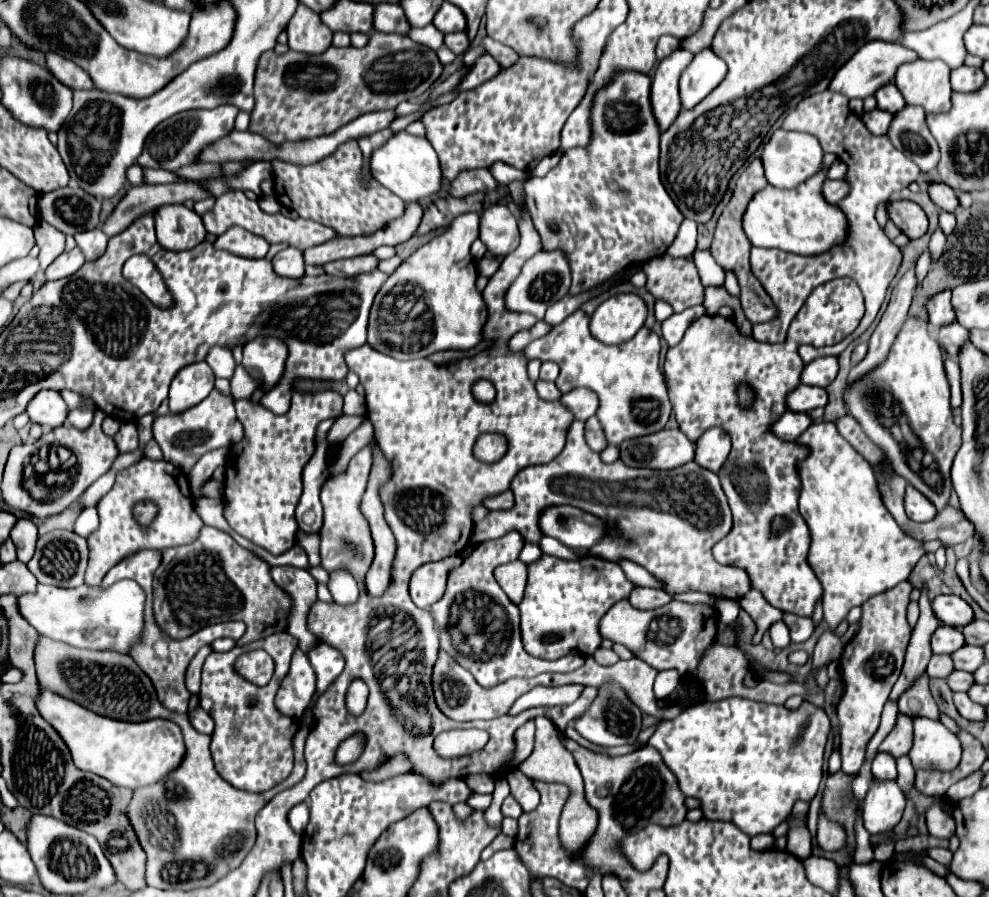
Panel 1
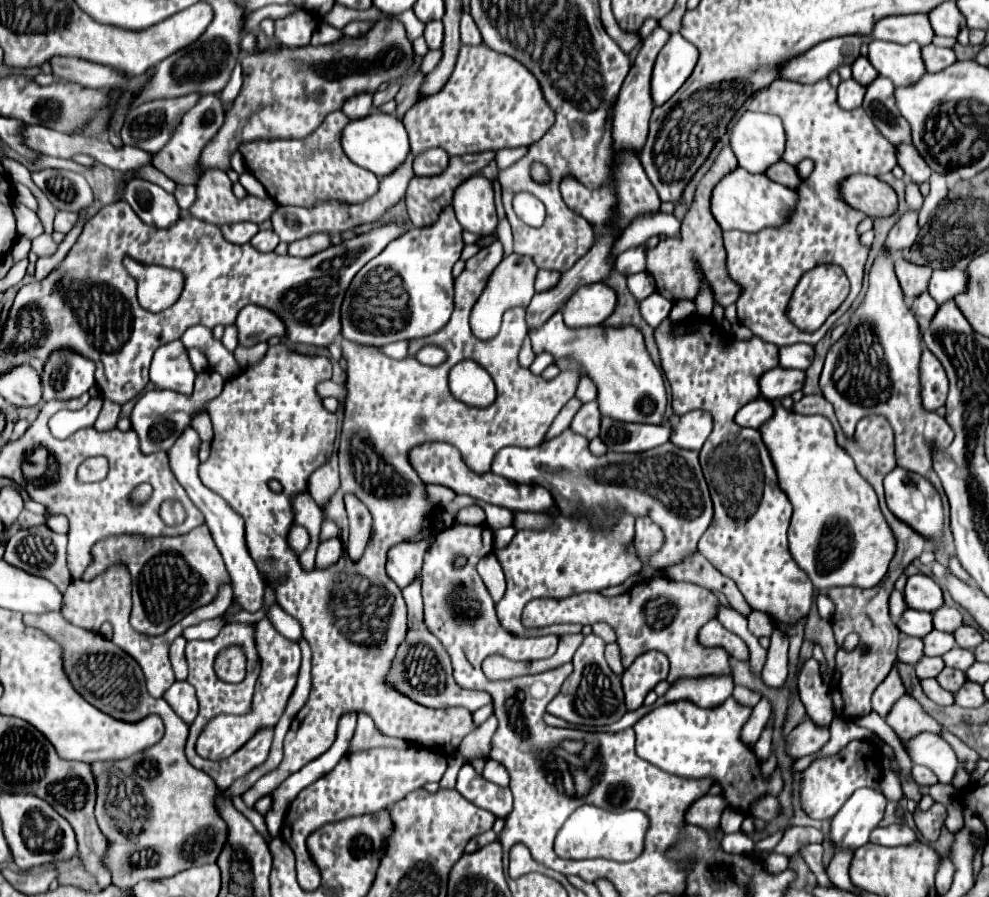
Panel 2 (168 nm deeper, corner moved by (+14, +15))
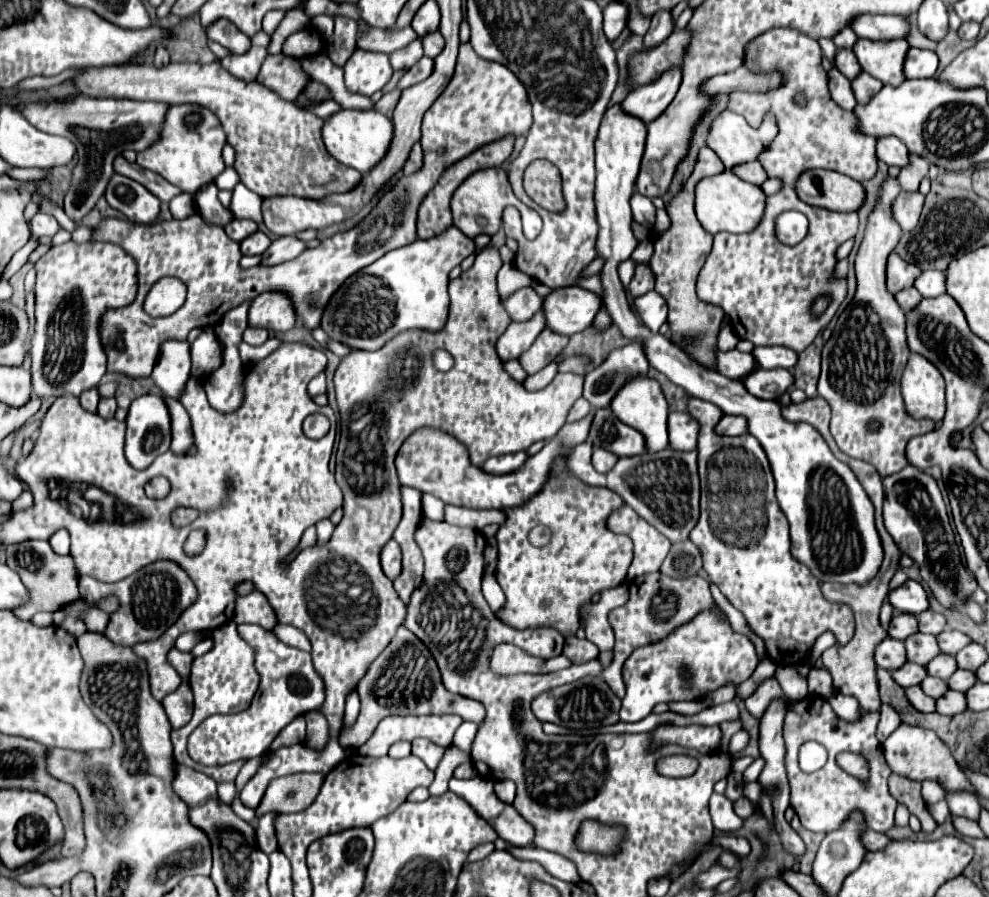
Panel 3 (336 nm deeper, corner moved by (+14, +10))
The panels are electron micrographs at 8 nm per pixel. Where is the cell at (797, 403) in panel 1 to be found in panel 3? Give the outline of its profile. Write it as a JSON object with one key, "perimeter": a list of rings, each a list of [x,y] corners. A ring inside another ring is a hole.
{"perimeter":[[[758,368],[756,372],[748,374],[744,384],[746,390],[762,400],[774,400],[778,398],[782,392],[788,390],[788,386],[792,384],[792,374],[784,368],[774,368],[774,370],[764,370]]]}

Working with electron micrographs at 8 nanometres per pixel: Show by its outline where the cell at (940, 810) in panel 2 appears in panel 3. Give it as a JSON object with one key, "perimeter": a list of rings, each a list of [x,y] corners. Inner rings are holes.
{"perimeter":[[[892,774],[888,778],[888,788],[890,788],[890,794],[900,804],[904,804],[910,810],[910,814],[914,814],[922,822],[922,830],[924,832],[934,832],[936,822],[934,822],[932,814],[926,808],[926,802],[924,802],[924,798],[920,794],[920,784],[918,782]]]}

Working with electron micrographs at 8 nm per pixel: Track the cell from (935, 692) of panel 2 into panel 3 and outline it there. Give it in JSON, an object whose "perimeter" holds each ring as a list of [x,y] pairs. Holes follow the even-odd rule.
{"perimeter":[[[920,686],[906,688],[906,698],[918,712],[934,712],[934,698],[926,696]]]}

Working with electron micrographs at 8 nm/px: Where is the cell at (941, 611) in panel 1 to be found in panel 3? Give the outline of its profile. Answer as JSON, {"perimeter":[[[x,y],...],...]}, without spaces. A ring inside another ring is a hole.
{"perimeter":[[[906,580],[902,586],[890,590],[888,602],[890,602],[896,610],[908,612],[908,614],[920,614],[920,612],[928,610],[926,592],[924,592],[922,584],[916,582],[916,580]]]}

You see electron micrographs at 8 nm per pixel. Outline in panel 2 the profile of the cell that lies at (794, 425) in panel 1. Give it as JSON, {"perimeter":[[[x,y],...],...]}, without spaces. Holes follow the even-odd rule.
{"perimeter":[[[754,399],[748,405],[744,405],[738,415],[736,415],[736,423],[740,427],[752,427],[752,429],[760,429],[770,417],[774,415],[774,405],[768,399]]]}

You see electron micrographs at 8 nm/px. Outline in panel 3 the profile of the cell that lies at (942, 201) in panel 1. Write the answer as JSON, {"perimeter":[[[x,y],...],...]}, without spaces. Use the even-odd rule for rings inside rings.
{"perimeter":[[[882,136],[882,138],[878,138],[876,154],[888,166],[900,166],[900,168],[904,168],[908,164],[908,148],[898,138],[894,138],[894,136]]]}

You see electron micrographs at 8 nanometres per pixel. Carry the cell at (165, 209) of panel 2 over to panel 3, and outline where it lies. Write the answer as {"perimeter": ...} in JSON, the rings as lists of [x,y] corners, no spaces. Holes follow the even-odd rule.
{"perimeter":[[[114,174],[104,190],[108,206],[122,212],[130,222],[152,224],[160,212],[160,200],[142,184],[122,174]]]}

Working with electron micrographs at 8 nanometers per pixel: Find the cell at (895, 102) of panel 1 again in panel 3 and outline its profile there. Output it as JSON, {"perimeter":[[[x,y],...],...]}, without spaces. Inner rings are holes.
{"perimeter":[[[846,48],[836,52],[836,56],[834,56],[834,66],[836,66],[848,80],[856,78],[856,76],[860,74],[860,70],[862,70],[862,68],[858,68],[858,60],[856,60],[854,52],[852,52],[852,50],[846,50]]]}

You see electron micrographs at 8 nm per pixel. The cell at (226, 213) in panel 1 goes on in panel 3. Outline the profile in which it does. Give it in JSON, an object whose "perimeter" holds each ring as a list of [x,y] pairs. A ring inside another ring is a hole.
{"perimeter":[[[206,184],[198,190],[198,194],[194,196],[196,198],[196,206],[198,206],[198,212],[202,214],[204,220],[212,222],[212,224],[220,224],[220,226],[226,226],[230,220],[232,220],[232,214],[218,202],[218,188],[214,184]]]}

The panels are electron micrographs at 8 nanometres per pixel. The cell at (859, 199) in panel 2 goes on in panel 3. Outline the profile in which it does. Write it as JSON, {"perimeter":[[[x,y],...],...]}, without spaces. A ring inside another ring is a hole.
{"perimeter":[[[822,168],[802,172],[794,190],[802,202],[834,212],[856,212],[864,202],[864,188],[860,182]]]}

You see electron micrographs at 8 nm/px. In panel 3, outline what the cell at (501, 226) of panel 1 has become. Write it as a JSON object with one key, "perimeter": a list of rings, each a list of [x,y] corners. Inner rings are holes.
{"perimeter":[[[486,168],[486,170],[476,170],[462,182],[462,186],[454,192],[452,198],[452,216],[454,216],[454,226],[460,228],[468,238],[476,238],[478,234],[496,234],[500,230],[502,222],[502,212],[506,206],[516,206],[522,214],[522,224],[524,224],[524,236],[528,240],[534,240],[540,230],[542,230],[542,218],[528,206],[524,206],[514,192],[510,190],[508,174],[504,168]]]}

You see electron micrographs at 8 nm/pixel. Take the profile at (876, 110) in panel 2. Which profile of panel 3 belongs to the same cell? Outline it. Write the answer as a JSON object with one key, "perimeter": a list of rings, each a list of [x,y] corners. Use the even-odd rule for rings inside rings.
{"perimeter":[[[860,72],[858,78],[852,80],[852,92],[854,92],[854,96],[856,96],[856,102],[862,102],[862,104],[866,104],[882,86],[884,86],[884,84],[882,84],[880,80],[872,78],[872,76],[866,74],[866,72]]]}

